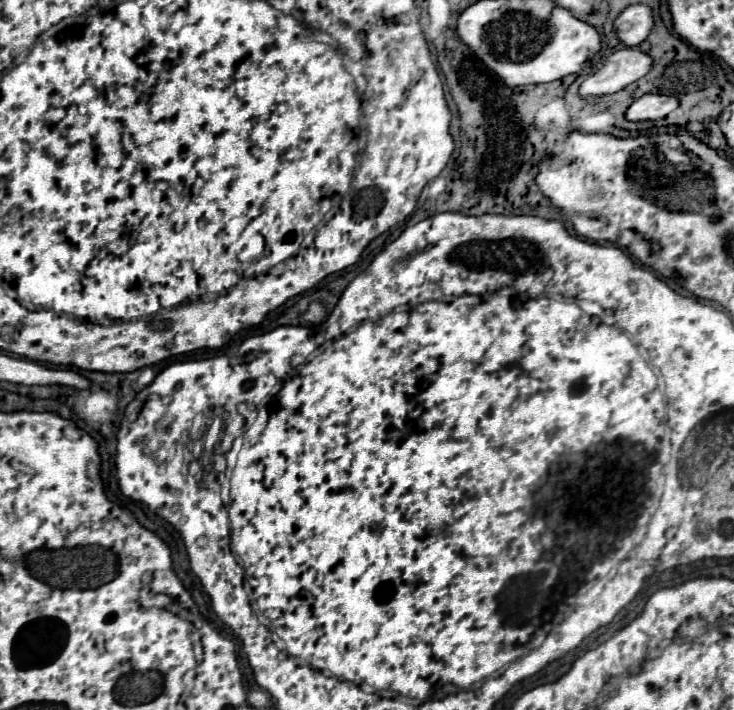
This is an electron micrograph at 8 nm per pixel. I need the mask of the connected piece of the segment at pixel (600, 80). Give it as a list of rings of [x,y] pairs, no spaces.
[[[623,48],[619,52],[613,52],[601,66],[601,70],[591,74],[581,84],[579,94],[583,98],[595,98],[619,92],[627,84],[633,84],[635,80],[641,80],[647,72],[651,72],[651,64],[651,56],[647,56],[639,48]]]

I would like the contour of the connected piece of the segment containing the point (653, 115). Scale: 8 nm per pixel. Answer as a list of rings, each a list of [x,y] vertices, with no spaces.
[[[643,94],[637,98],[629,110],[627,120],[661,120],[679,106],[679,98],[665,94]]]

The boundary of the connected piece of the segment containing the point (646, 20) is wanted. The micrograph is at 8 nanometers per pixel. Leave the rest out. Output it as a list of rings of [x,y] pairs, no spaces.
[[[633,4],[615,20],[615,32],[627,46],[637,46],[649,36],[653,24],[653,8],[647,4]]]

